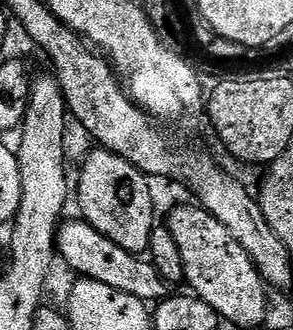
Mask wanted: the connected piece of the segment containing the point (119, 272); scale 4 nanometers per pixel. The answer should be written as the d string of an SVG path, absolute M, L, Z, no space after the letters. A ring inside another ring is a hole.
M81 217L63 221L58 228L58 244L56 254L59 259L66 261L70 270L75 270L75 275L91 278L100 284L108 284L119 292L128 292L128 296L136 296L147 304L157 304L163 298L171 297L171 283L165 282L156 272L153 262L149 257L139 256L120 248L120 244L112 244L108 236L96 232L92 224L88 224Z

